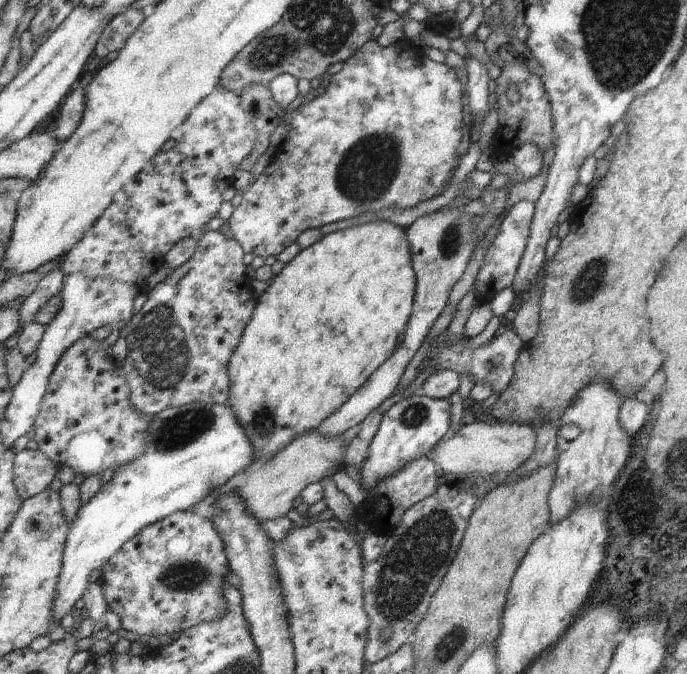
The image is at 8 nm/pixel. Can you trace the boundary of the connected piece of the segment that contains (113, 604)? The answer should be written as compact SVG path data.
M184 510L156 521L140 530L98 571L99 583L108 610L120 618L121 628L137 635L176 636L205 621L217 620L225 612L222 597L224 583L229 574L229 565L224 552L223 541L214 530L209 519Z

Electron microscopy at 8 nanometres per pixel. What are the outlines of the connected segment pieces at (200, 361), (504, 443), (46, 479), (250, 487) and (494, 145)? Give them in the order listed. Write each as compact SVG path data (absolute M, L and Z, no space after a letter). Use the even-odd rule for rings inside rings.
M206 231L200 233L200 240L198 240L198 248L196 252L192 254L192 258L176 268L164 282L156 284L152 290L146 291L147 300L136 312L132 315L132 318L128 321L128 334L126 334L126 346L128 346L127 364L123 369L124 378L128 382L128 388L130 388L130 400L132 400L132 408L136 408L136 411L142 412L145 415L155 415L160 411L166 410L166 408L178 408L183 407L185 404L199 403L199 404L226 404L228 397L230 396L230 379L228 376L228 363L232 353L244 332L244 328L250 320L254 307L257 303L257 297L259 295L259 287L255 283L254 279L246 274L246 264L242 258L244 258L244 249L236 240L229 238L218 231Z
M484 421L473 422L469 425L458 427L457 430L444 437L436 448L432 450L428 456L440 468L441 473L447 474L447 478L456 478L464 474L482 474L482 476L490 476L490 474L514 473L534 454L536 448L536 429L532 428L532 424L523 423L487 423Z
M38 448L24 449L15 454L13 483L21 499L29 499L48 489L56 478L59 465L44 456Z
M316 429L308 434L292 440L282 452L278 452L272 460L263 462L250 468L252 474L248 476L244 486L238 486L234 492L240 496L248 514L252 514L258 522L286 516L294 508L294 500L301 495L302 490L310 483L317 483L344 467L344 451L347 446L343 444L343 434L334 438L324 438Z
M507 62L506 66L502 67L502 72L502 76L496 80L496 90L493 94L493 103L498 113L498 128L493 133L489 145L492 158L511 156L513 150L520 148L522 144L534 144L540 148L540 152L546 152L555 144L551 106L543 82L540 77L528 70L527 64L522 62ZM510 84L514 84L520 94L518 102L512 103L503 98Z

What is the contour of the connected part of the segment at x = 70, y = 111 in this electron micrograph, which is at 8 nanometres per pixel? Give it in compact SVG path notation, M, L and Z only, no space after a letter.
M79 83L66 95L64 104L58 112L56 130L53 134L59 144L68 140L78 130L82 122L82 112L84 112L84 86Z

